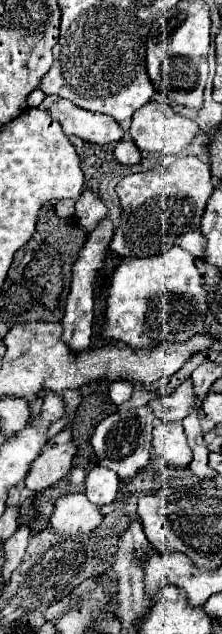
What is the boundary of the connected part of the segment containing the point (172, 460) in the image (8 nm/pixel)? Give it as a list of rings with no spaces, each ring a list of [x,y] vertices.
[[[161,422],[153,428],[155,456],[167,460],[175,468],[187,468],[191,462],[191,450],[179,422]]]

